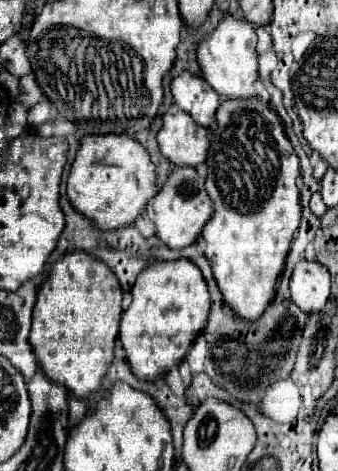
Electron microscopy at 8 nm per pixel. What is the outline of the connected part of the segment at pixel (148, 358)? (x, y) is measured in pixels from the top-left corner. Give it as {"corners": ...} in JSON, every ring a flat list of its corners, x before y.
{"corners":[[174,260,156,262,142,270,130,294,132,304,120,322,120,342,134,376,154,382,186,358,188,346,206,328,210,312,208,286,190,260]]}

